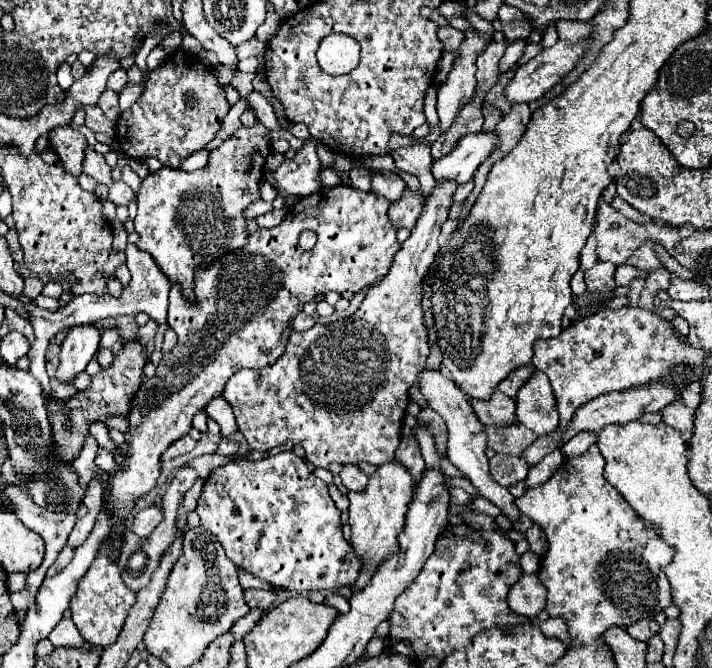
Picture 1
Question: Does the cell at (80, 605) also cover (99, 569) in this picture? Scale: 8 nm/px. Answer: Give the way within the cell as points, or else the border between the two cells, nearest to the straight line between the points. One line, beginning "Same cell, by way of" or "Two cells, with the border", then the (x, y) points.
Same cell, by way of (88, 594)

